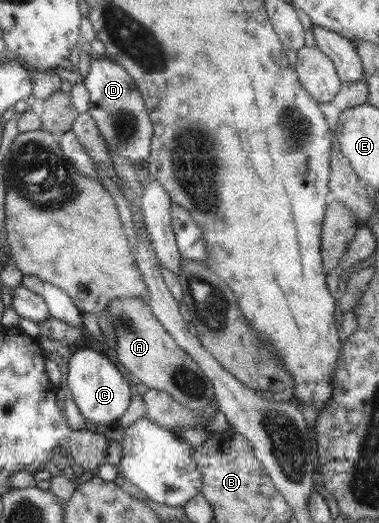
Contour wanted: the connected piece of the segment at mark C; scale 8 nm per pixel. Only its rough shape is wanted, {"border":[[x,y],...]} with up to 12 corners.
{"border":[[75,351],[67,387],[84,419],[126,414],[130,383],[108,357]]}

